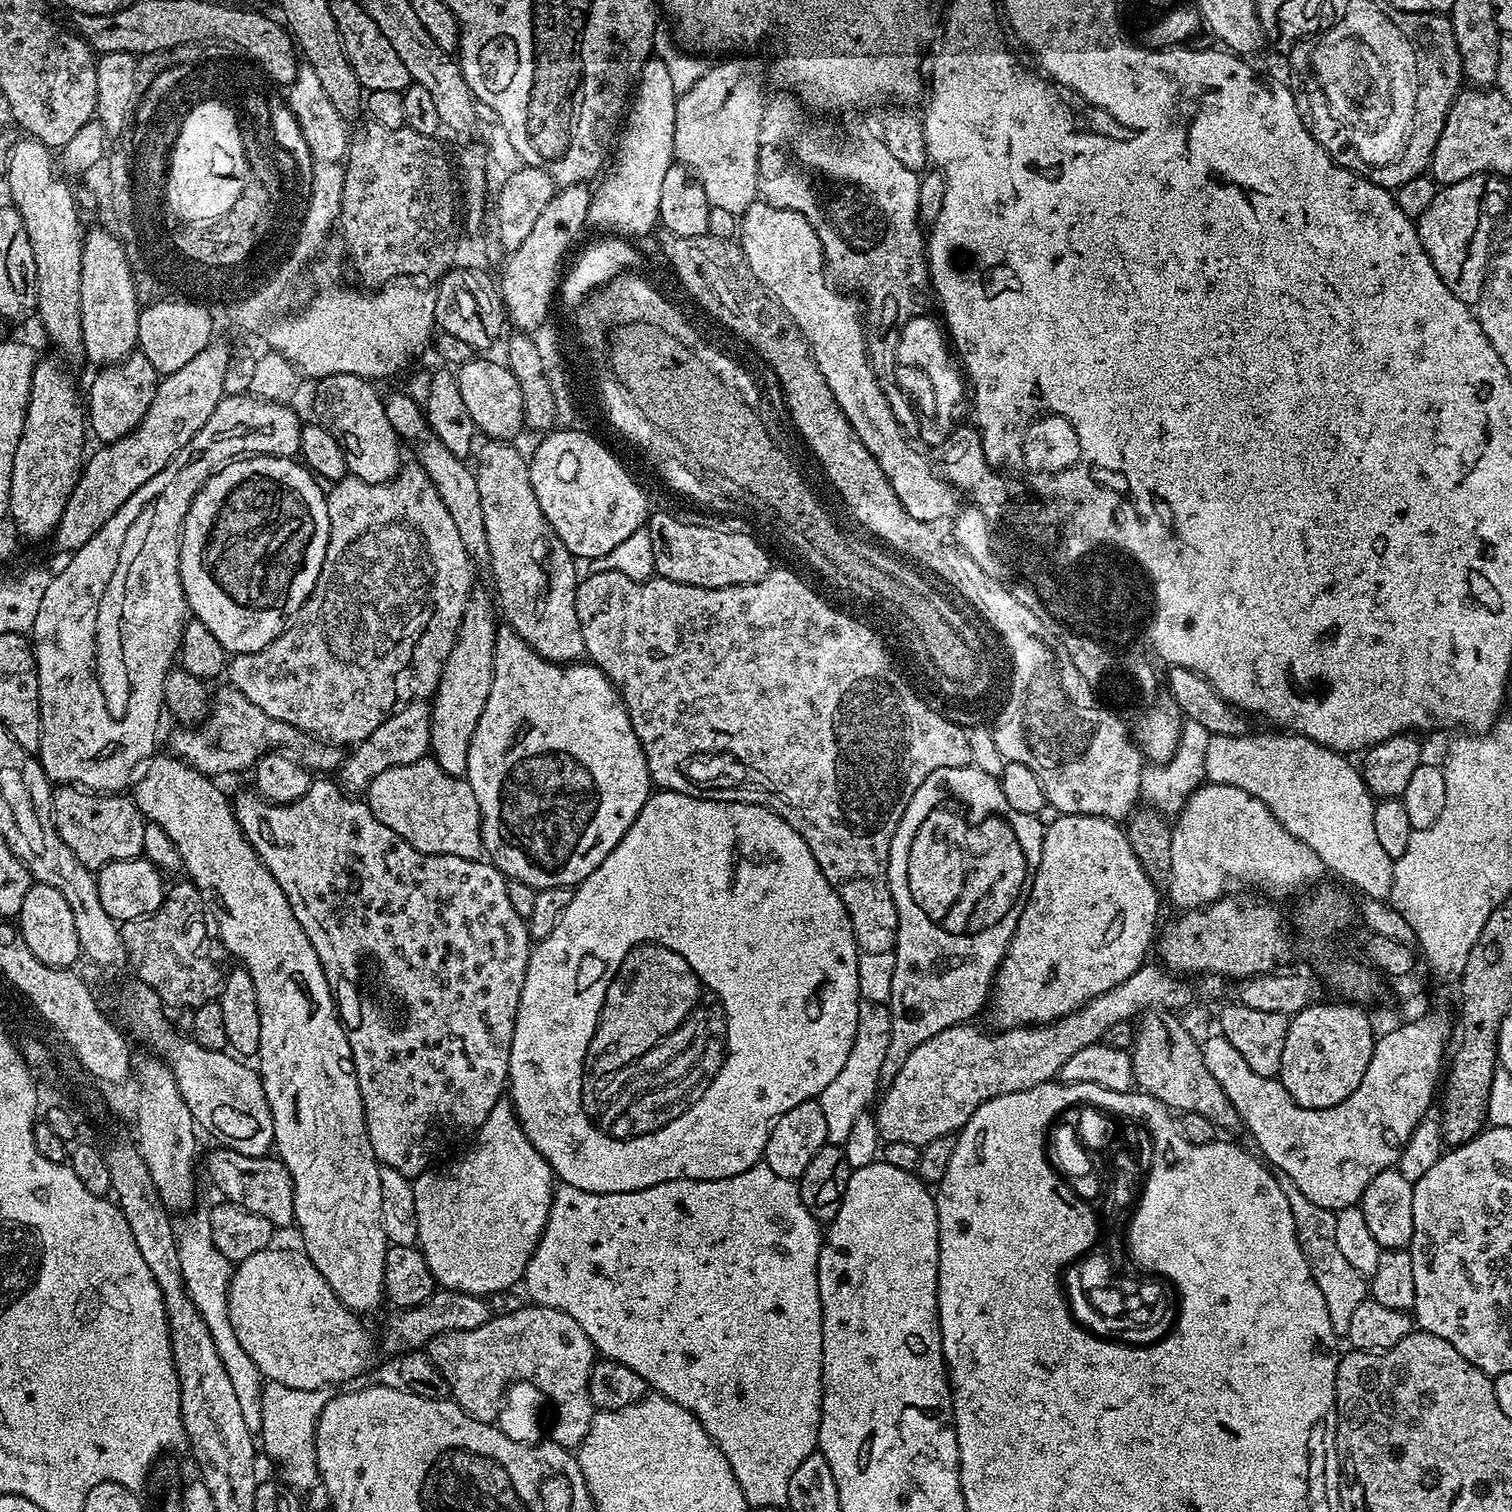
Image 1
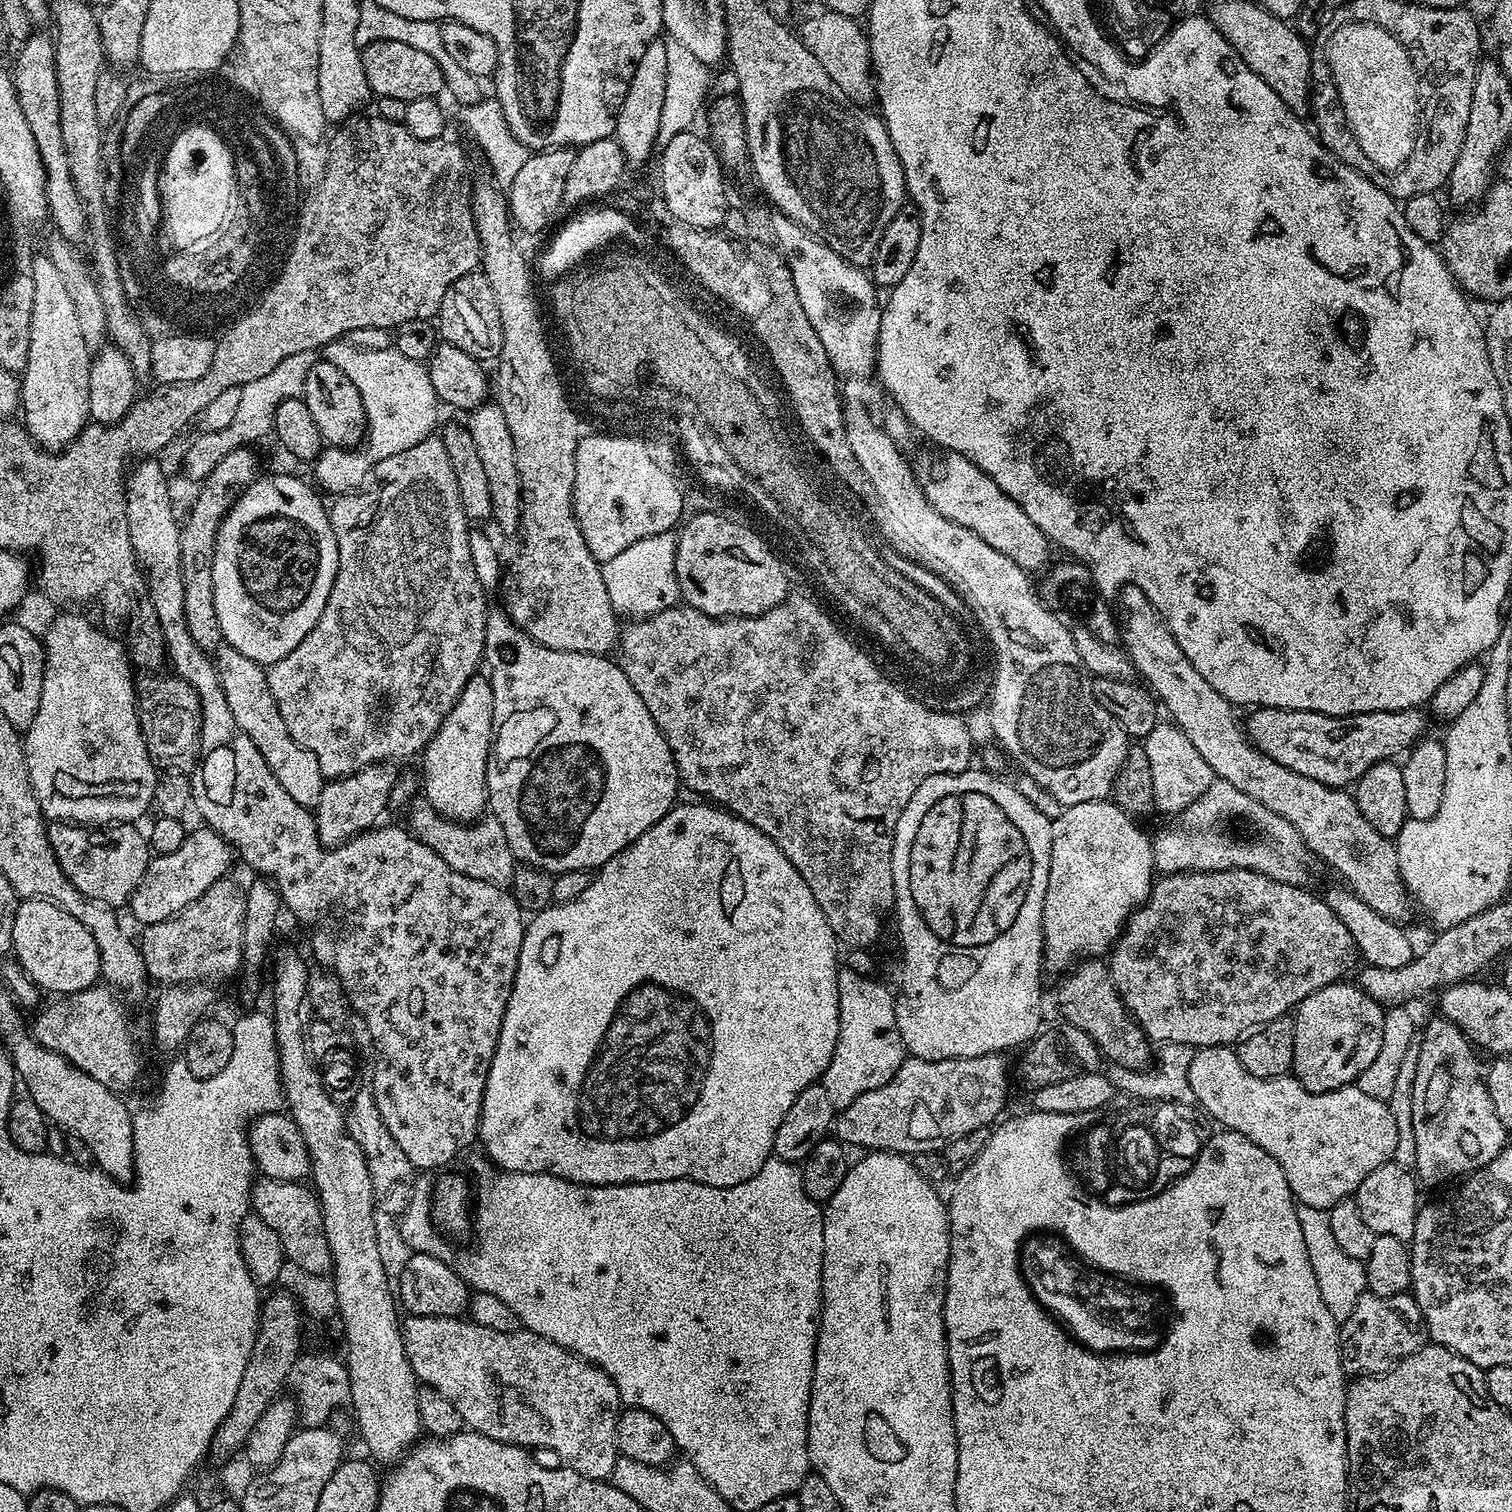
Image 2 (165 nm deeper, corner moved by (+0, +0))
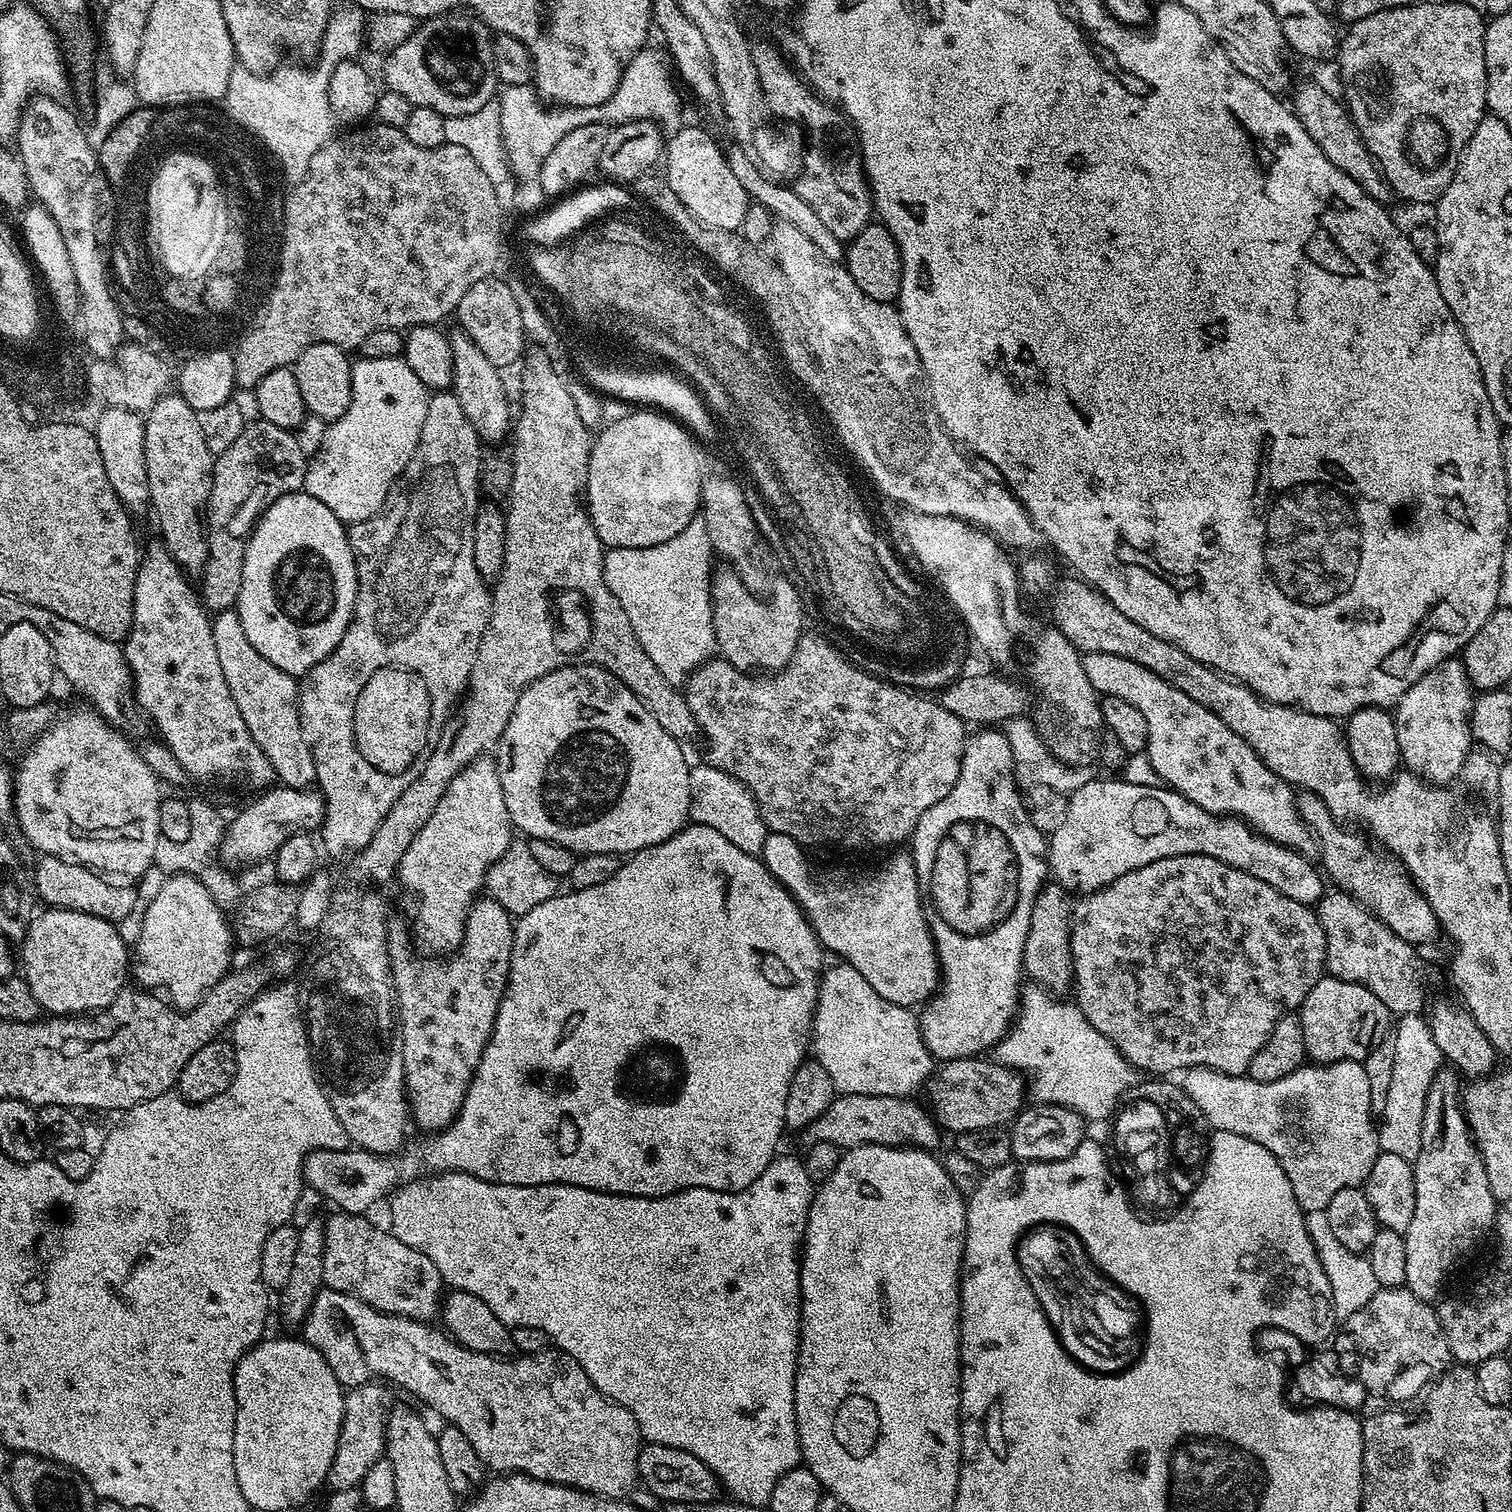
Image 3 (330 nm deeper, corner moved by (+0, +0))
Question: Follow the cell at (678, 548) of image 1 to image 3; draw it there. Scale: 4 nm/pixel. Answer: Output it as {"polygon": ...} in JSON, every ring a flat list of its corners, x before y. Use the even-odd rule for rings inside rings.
{"polygon":[[720,567,712,573,712,613,719,655,743,672,759,670,771,674,780,671,790,662,800,637,806,631,806,611,800,590,787,578,773,579,770,584,772,597,768,601,759,600,756,597,759,595,746,587,731,567]]}

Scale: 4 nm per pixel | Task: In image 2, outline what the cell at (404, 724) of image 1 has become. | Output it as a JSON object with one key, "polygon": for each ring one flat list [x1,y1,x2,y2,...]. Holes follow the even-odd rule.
{"polygon":[[388,762,371,764,340,780,329,780,325,783,314,809,318,838,325,848,337,848,353,836,359,836,361,832,381,823,380,815,389,811,388,799,398,775,397,769,392,768,395,767]]}

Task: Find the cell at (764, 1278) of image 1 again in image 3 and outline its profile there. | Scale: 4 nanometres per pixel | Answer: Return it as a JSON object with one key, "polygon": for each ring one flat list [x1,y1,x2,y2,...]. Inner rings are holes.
{"polygon":[[784,1154,777,1155,776,1159,770,1162,770,1166,766,1166,766,1170,762,1170,760,1177,749,1188,744,1188,740,1192,687,1188,681,1192,672,1192,668,1196,619,1196,613,1192,599,1192,573,1184,495,1184,494,1182,479,1180,478,1177,471,1176,468,1172,442,1172,425,1175,423,1178,417,1178,396,1189,391,1197,393,1200,390,1230,399,1240,406,1242,406,1246,414,1246,414,1250,418,1250,418,1254,426,1254,426,1258,430,1258,430,1262,434,1262,434,1266,438,1266,438,1274,444,1279,445,1285,449,1289,474,1294,474,1298,482,1298,482,1302,486,1302,486,1306,490,1306,490,1310,494,1310,494,1315,503,1324,507,1324,509,1328,538,1326,538,1330,546,1330,549,1341,560,1351,570,1354,570,1358,574,1358,574,1362,578,1362,578,1366,582,1366,582,1370,586,1370,590,1382,594,1382,594,1386,603,1396,608,1397,616,1404,620,1404,626,1410,630,1410,630,1414,634,1414,634,1422,638,1422,641,1437,647,1443,686,1450,686,1454,690,1454,694,1460,706,1462,706,1466,710,1466,710,1470,722,1485,723,1491,725,1488,728,1491,725,1493,731,1499,739,1500,741,1504,764,1506,767,1505,770,1494,774,1490,774,1482,778,1482,778,1478,782,1478,782,1474,786,1474,791,1468,797,1467,802,1460,800,1439,796,1429,796,1411,794,1410,794,1382,796,1381,796,1359,800,1349,800,1254,804,1242,804,1227,808,1221,808,1211,812,1205,813,1191,814,1182,810,1178,810,1174,806,1174,803,1159,799,1155,784,1156]]}

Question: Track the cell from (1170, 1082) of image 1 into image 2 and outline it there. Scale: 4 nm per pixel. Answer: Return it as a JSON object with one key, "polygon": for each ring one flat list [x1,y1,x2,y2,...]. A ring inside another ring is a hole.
{"polygon":[[1085,958,1075,966,1068,969,1059,977,1060,985,1056,988,1056,1004,1060,1007,1063,1023,1072,1024,1079,1030,1085,1031,1092,1036,1093,1042,1100,1051,1101,1057,1105,1061,1113,1060,1113,1065,1122,1068,1135,1068,1143,1070,1149,1067,1154,1056,1154,1048,1148,1039,1148,1035,1143,1032,1133,1016,1124,1007,1122,998,1116,992,1116,987,1112,982,1112,976,1108,973,1108,965,1100,958]]}

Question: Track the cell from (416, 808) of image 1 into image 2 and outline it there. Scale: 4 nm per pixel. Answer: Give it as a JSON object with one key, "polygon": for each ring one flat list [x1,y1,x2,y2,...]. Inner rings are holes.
{"polygon":[[427,802,413,803,408,814,407,827,412,835,430,846,430,850,434,850,434,854,438,854,442,862,449,864,458,874,466,874,466,878,478,878,478,882,511,885,518,861,510,850,510,842,506,842,506,830,502,830,502,822,498,822,495,816,485,815,469,826,464,822,445,820]]}

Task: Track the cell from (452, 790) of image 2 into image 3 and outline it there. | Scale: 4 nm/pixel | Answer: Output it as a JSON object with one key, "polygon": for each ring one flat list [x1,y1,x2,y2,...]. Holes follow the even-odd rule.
{"polygon":[[495,755,479,756,446,786,434,814,426,818,426,826,414,834,414,842,402,854,398,881,404,887,404,912,412,916,411,935,425,953,451,954,459,948,468,911,481,895,486,874,513,839]]}

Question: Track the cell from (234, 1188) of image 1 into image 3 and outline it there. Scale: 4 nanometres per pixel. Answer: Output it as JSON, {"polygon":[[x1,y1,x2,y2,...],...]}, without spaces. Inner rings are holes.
{"polygon":[[333,1211,332,1217,324,1220,324,1287,345,1292,347,1296,358,1298,379,1312,389,1312,392,1316,405,1316,411,1320,435,1321,442,1308,442,1293,446,1285,438,1274,438,1266,418,1254,414,1246,406,1246,387,1227,375,1228,367,1215,352,1216,348,1212]]}

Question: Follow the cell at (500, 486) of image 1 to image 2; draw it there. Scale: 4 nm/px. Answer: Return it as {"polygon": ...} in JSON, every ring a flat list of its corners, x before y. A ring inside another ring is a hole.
{"polygon":[[485,402,471,409,467,416,466,427,474,438,478,458,482,461,487,480,490,481,492,520,500,523,508,532,517,531,520,528,522,511,522,485,516,465,514,438,510,438,510,425,506,422,506,414,502,414,499,404]]}

